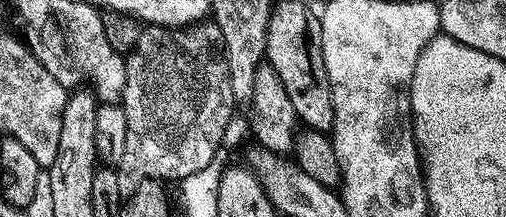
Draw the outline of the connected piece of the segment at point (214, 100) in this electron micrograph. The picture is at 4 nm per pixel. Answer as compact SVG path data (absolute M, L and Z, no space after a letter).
M202 19L196 23L188 24L184 27L166 27L163 25L145 25L139 35L139 43L125 57L125 86L121 92L120 104L127 115L127 127L129 129L129 149L124 149L123 157L125 165L118 163L116 170L121 174L121 188L125 189L125 198L130 197L129 189L133 185L139 187L139 183L144 181L159 181L162 183L180 183L187 179L187 175L195 175L195 171L203 171L207 163L218 160L217 148L221 145L221 140L225 137L225 128L229 125L229 120L233 117L233 92L231 91L231 79L229 78L229 64L225 54L225 44L223 43L223 31L219 29L216 21L212 19Z

